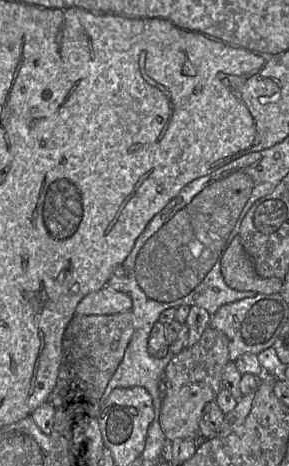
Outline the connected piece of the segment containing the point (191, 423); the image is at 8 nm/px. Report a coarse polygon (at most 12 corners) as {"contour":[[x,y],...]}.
{"contour":[[210,325],[163,374],[168,442],[199,437],[223,388],[227,337]]}

